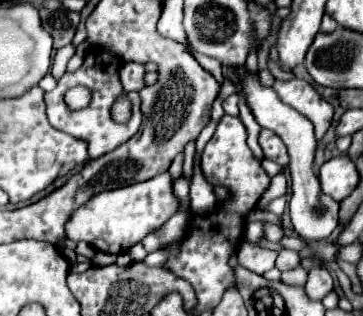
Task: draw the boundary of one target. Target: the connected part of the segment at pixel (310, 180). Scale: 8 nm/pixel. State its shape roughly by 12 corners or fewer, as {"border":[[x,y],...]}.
{"border":[[236,67],[246,105],[288,147],[290,217],[306,241],[330,237],[340,203],[314,173],[314,125],[258,73]]}

